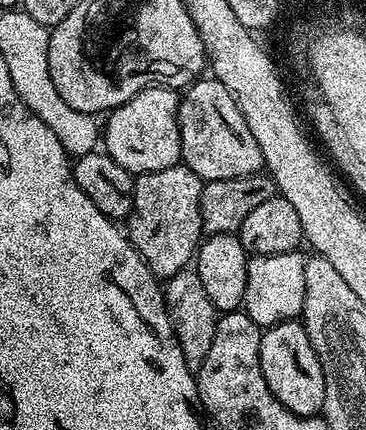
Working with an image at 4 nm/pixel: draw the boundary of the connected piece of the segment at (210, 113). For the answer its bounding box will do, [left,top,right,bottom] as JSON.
[178,78,264,182]

